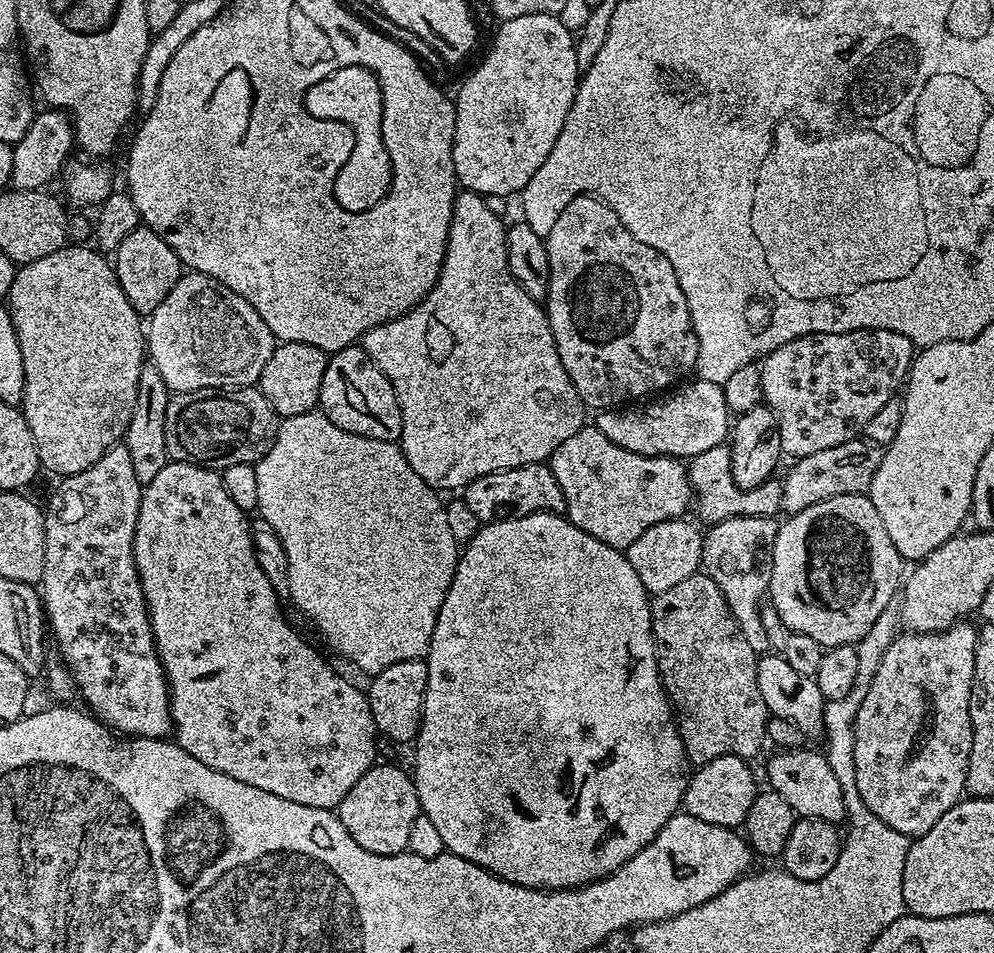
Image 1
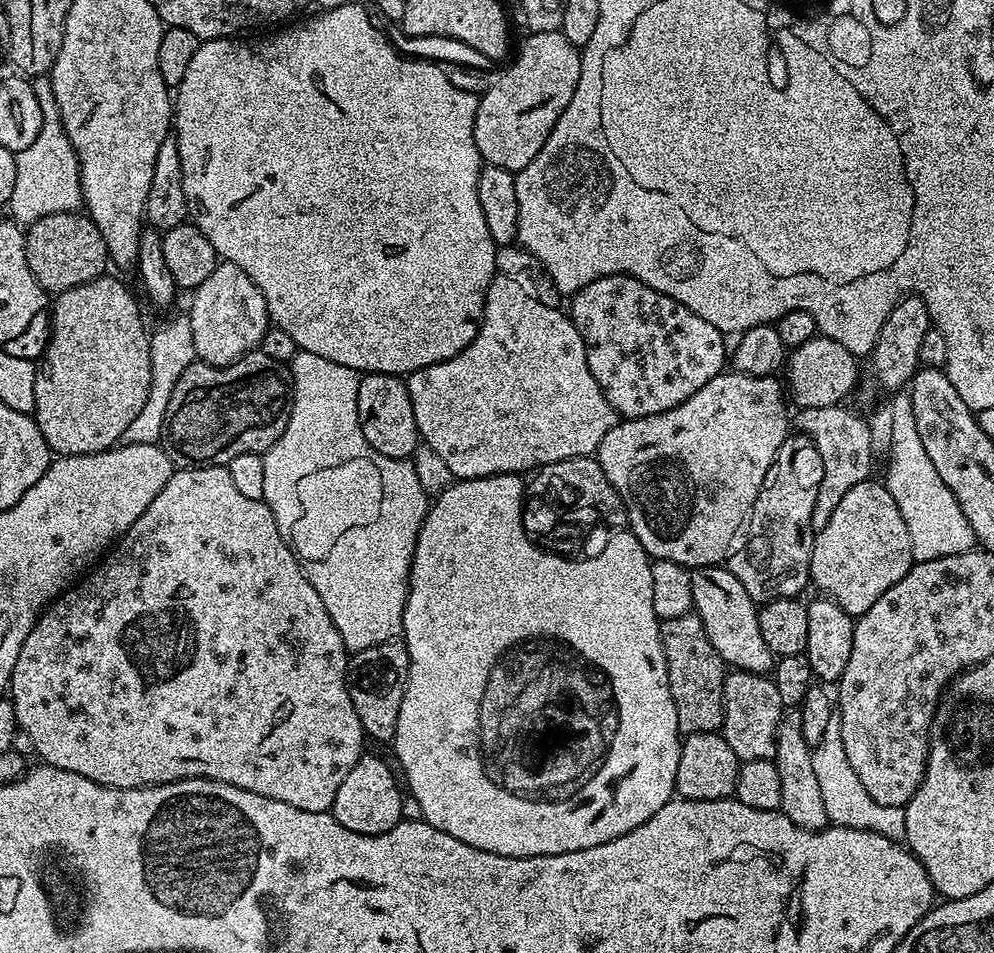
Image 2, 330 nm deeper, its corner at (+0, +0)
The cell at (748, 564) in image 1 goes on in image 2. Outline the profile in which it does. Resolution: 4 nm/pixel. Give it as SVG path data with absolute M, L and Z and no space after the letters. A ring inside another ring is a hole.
M789 434L782 446L778 446L770 470L766 470L762 490L758 490L758 498L748 513L742 539L726 557L727 568L746 586L746 594L752 600L796 598L804 587L809 587L814 539L812 515L821 482L822 454L818 454L818 446L810 436Z

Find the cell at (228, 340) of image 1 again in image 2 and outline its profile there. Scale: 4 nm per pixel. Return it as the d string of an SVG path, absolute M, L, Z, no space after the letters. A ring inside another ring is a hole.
M227 262L217 263L214 274L210 274L210 278L202 282L202 286L195 288L191 296L192 305L186 309L186 315L190 322L190 334L194 334L194 350L203 363L221 368L233 364L247 352L259 349L262 338L270 327L268 307L266 298L262 298L262 290L258 290L258 286L250 282L250 274L246 274L246 270Z

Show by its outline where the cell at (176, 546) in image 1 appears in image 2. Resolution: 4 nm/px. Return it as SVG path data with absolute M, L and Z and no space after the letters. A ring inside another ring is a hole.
M217 466L214 468L180 468L173 471L172 477L158 490L158 498L146 506L142 518L130 526L119 540L115 541L114 547L81 579L73 583L71 587L60 593L43 612L40 613L36 624L26 634L26 642L22 642L22 650L18 650L18 662L14 662L14 670L10 681L10 699L14 706L14 714L19 731L30 734L30 742L34 742L34 753L43 763L70 770L74 774L82 774L82 778L90 778L102 786L111 788L145 788L155 784L169 784L178 782L186 778L206 778L214 782L226 782L238 786L242 790L250 790L254 794L262 794L266 798L274 798L278 802L287 802L289 806L298 806L298 810L310 810L311 812L327 812L331 809L334 798L338 794L338 786L342 786L342 781L350 770L365 755L366 737L362 722L358 722L358 714L354 714L354 702L350 702L348 693L348 661L350 653L344 647L342 634L334 626L326 606L322 606L322 598L318 598L318 590L310 586L306 578L304 568L296 558L296 553L292 551L291 544L287 544L278 530L278 522L274 522L274 514L270 506L263 500L246 498L234 486L234 481L230 479L227 467Z

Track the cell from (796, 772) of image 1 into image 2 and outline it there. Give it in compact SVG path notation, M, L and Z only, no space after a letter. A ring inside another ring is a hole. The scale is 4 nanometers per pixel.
M732 670L724 677L724 741L734 750L734 754L742 762L746 760L770 760L776 754L776 731L780 718L786 709L778 694L778 686L767 675L759 672L742 672Z

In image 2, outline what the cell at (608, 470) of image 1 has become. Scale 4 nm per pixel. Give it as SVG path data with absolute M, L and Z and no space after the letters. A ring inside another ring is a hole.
M725 370L719 372L714 378L710 378L710 382L706 382L706 386L702 386L702 390L698 390L698 394L694 394L690 398L686 398L686 402L674 406L674 410L666 410L662 414L650 414L646 418L621 419L608 431L606 438L602 438L602 442L594 454L595 458L602 466L602 474L606 474L606 478L610 478L610 486L614 486L614 490L618 490L618 494L624 499L624 508L628 512L628 528L638 538L638 542L642 542L642 546L648 551L649 557L653 561L669 560L672 563L680 564L687 570L695 570L719 565L727 557L742 525L747 521L748 513L751 512L754 502L758 498L758 490L762 490L766 470L770 470L778 446L782 446L782 442L790 434L790 412L788 416L787 407L789 408L786 403L785 389L776 376L751 376L735 370Z

